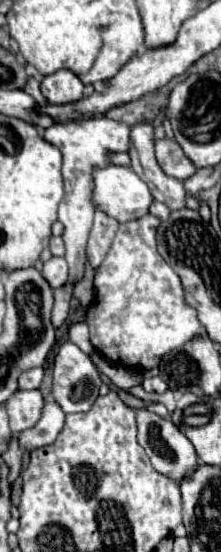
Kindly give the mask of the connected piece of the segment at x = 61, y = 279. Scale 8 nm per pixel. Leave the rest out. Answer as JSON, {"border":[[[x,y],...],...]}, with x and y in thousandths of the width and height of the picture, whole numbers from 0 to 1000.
{"border":[[[235,466],[199,476],[199,487],[190,487],[190,498],[208,502],[208,509],[244,520],[244,524],[271,524],[299,516],[308,509],[308,476],[290,466]]]}

